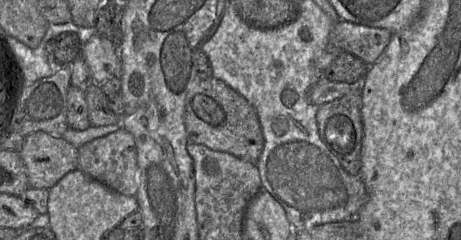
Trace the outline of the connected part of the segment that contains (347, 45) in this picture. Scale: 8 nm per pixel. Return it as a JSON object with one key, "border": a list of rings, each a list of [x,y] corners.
{"border":[[[338,20],[332,29],[334,44],[343,51],[373,65],[384,53],[394,33],[383,28],[373,28]]]}

